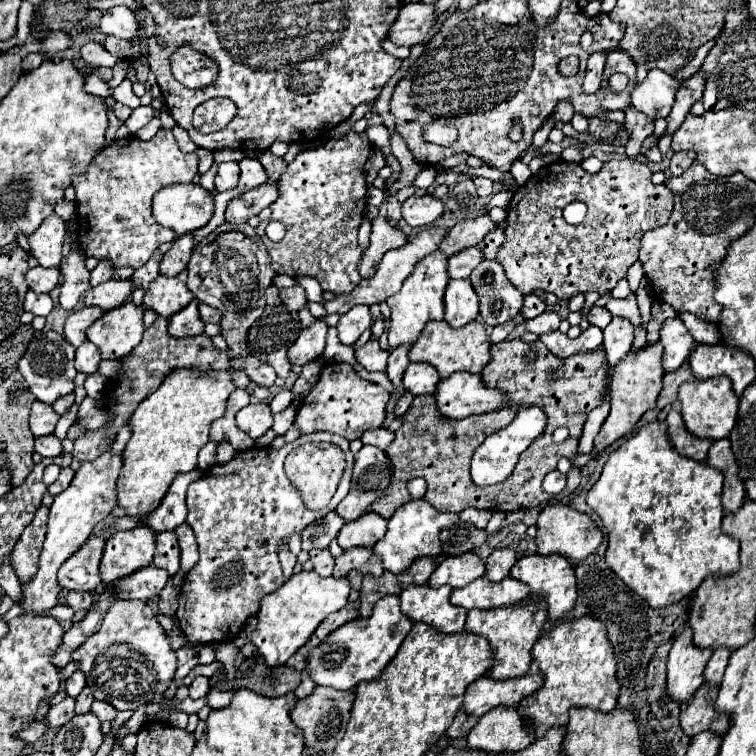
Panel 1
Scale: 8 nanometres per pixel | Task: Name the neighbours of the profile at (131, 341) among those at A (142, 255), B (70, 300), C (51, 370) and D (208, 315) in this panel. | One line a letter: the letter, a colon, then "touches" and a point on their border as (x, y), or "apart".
A: apart
B: apart
C: apart
D: apart

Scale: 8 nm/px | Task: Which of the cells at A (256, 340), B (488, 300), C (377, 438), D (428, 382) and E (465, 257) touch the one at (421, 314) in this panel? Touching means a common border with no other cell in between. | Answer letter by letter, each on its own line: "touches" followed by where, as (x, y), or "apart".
A: apart
B: apart
C: apart
D: apart
E: touches (447, 268)

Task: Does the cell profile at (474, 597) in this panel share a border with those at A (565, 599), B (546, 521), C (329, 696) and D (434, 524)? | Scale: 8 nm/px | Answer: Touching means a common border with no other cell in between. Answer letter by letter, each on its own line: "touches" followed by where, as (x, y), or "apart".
A: touches (521, 581)
B: apart
C: apart
D: apart

